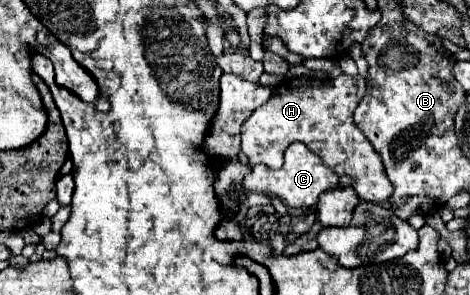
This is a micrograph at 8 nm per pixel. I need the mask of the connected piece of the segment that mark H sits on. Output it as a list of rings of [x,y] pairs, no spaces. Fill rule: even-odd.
[[[338,75],[334,79],[294,77],[282,81],[266,105],[258,107],[242,127],[242,151],[248,155],[250,165],[264,163],[270,169],[280,169],[284,151],[290,143],[302,141],[322,157],[324,165],[332,167],[340,177],[340,187],[352,187],[364,201],[380,203],[389,200],[394,188],[386,173],[382,159],[374,153],[366,135],[354,123],[354,109],[366,93],[364,77]]]

